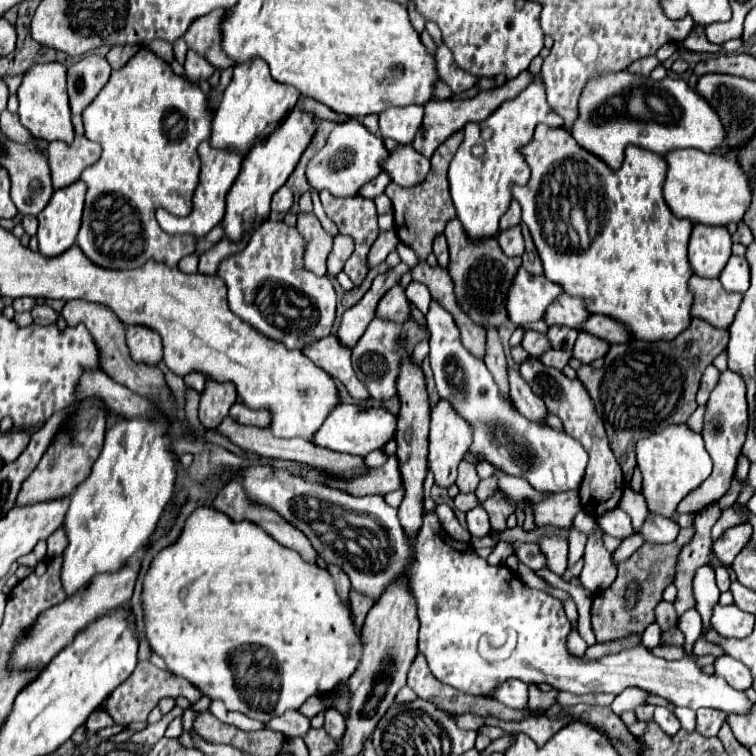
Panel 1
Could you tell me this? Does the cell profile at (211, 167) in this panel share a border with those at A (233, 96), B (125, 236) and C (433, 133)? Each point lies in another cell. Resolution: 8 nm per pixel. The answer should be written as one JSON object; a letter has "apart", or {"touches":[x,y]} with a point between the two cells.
{"A":{"touches":[223,147]},"B":{"touches":[191,202]},"C":"apart"}

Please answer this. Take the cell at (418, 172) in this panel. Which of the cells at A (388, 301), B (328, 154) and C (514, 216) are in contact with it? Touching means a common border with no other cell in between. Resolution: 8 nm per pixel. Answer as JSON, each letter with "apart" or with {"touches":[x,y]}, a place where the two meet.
{"A":"apart","B":{"touches":[382,160]},"C":"apart"}

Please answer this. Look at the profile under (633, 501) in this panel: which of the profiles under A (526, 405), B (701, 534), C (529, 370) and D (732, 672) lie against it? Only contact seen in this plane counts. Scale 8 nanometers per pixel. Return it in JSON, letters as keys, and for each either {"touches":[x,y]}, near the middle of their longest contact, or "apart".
{"A":"apart","B":"apart","C":{"touches":[620,496]},"D":"apart"}

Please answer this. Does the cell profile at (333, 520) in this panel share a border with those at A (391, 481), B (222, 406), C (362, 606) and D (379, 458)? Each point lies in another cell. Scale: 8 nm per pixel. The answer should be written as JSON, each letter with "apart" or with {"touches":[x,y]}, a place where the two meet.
{"A":{"touches":[353,494]},"B":"apart","C":{"touches":[363,594]},"D":"apart"}

